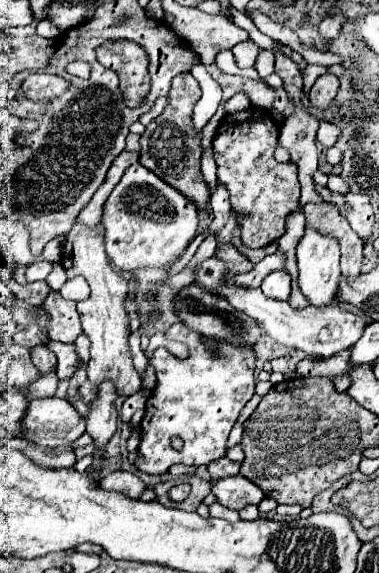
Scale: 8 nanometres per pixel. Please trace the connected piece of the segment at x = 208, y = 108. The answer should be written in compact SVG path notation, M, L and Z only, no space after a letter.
M196 64L192 68L192 76L198 80L200 88L202 88L202 98L198 100L196 108L194 108L194 128L196 130L202 130L206 126L206 122L216 114L216 108L222 100L222 88L220 84L206 72L206 68L200 64Z

